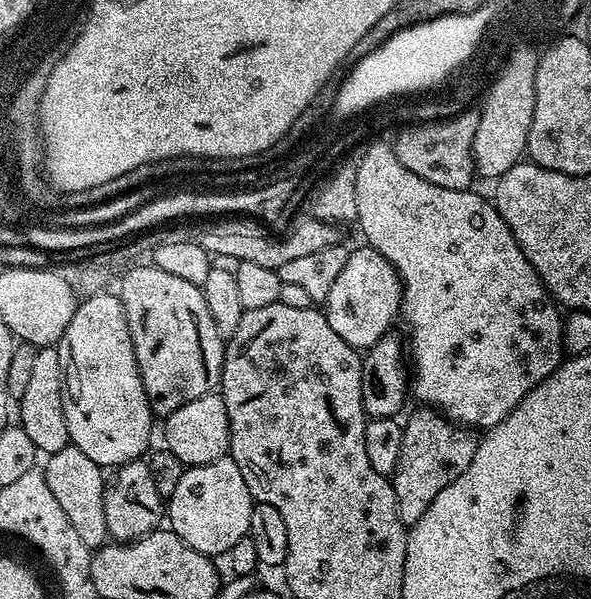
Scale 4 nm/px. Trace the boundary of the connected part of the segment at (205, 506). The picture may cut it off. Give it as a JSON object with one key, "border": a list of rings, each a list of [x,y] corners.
{"border":[[[229,456],[213,460],[209,464],[188,466],[183,471],[177,488],[165,502],[165,518],[169,528],[189,548],[212,556],[226,555],[237,540],[248,537],[251,529],[253,499],[241,476],[241,468]]]}

